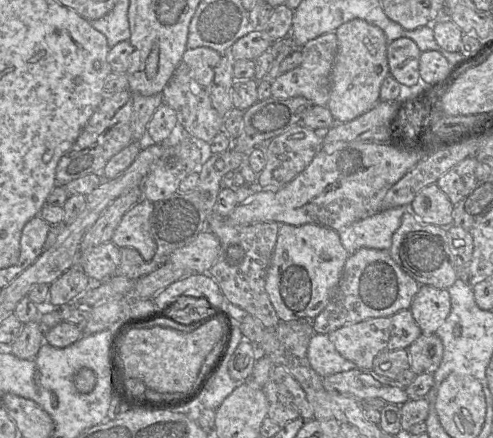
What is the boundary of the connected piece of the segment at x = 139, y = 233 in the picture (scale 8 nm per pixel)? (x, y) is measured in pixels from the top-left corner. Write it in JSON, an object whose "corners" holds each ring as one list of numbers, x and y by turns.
{"corners":[[141,199,122,217,111,242,118,248,134,248,145,261,150,261,156,252,156,244,150,233,150,218,154,203]]}

